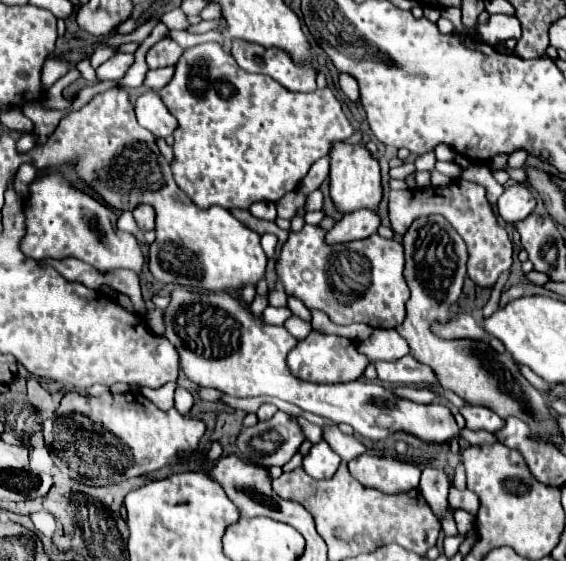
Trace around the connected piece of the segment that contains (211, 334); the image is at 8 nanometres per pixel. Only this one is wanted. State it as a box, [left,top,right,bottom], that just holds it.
[163,288,459,444]

